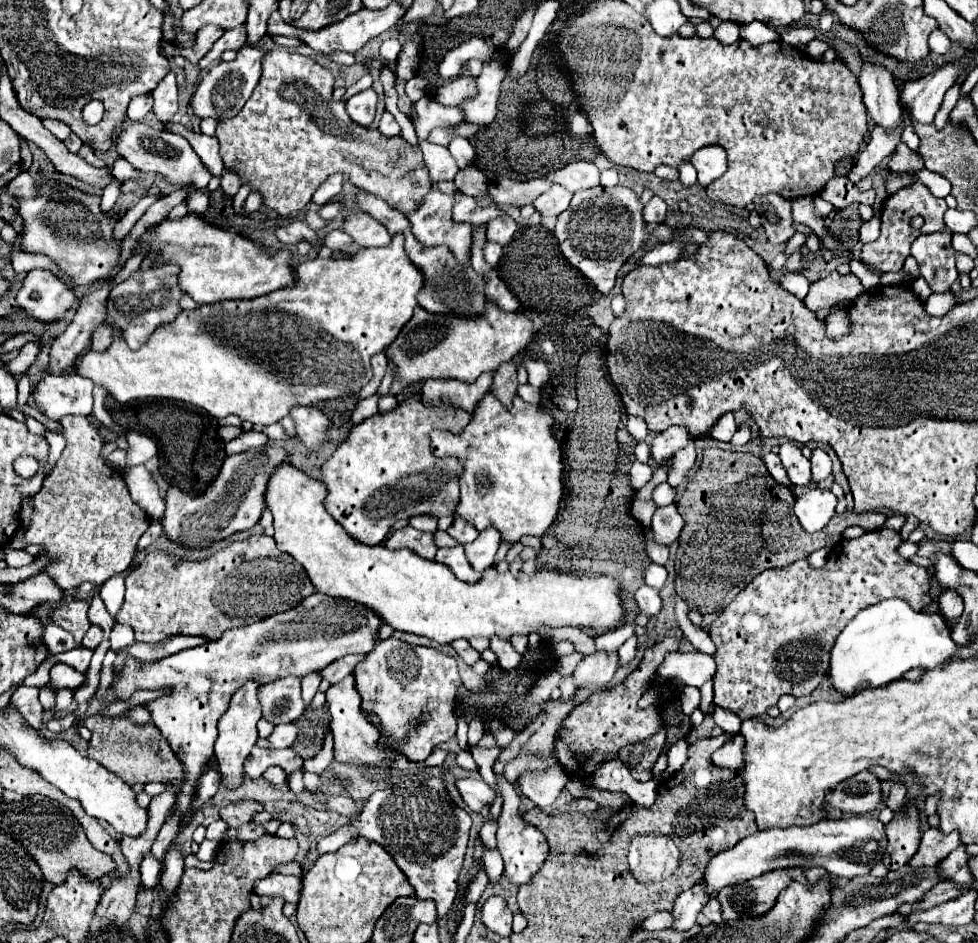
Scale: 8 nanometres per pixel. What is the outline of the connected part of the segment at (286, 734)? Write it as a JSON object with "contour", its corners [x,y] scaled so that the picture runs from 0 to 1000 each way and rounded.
{"contour":[[[297,767],[297,769],[282,769],[280,775],[278,775],[278,779],[274,782],[274,786],[276,786],[276,790],[278,790],[280,794],[299,792],[299,788],[301,788],[303,782],[305,782],[305,777],[307,777],[307,773],[305,773],[301,767]]]}

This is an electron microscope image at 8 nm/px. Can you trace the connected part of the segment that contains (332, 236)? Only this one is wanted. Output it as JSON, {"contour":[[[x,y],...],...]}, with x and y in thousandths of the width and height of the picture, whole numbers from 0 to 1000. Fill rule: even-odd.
{"contour":[[[337,245],[333,251],[331,251],[331,260],[342,264],[342,266],[350,266],[352,262],[356,262],[360,258],[358,251],[354,251],[350,245]]]}

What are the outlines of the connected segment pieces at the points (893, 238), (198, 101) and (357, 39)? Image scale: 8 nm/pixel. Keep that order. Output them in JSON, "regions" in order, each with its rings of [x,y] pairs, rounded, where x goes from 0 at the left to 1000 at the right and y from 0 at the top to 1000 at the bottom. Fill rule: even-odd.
{"regions":[[[[935,194],[935,196],[930,196],[930,198],[920,200],[918,205],[910,207],[910,209],[906,211],[906,215],[904,215],[904,220],[902,220],[902,228],[900,228],[900,232],[902,232],[900,251],[898,251],[894,258],[881,260],[881,268],[879,268],[881,277],[883,277],[890,285],[894,285],[894,287],[898,287],[898,290],[920,287],[922,281],[924,281],[924,277],[926,277],[926,273],[930,270],[930,260],[933,260],[933,256],[935,256],[937,251],[967,243],[967,239],[965,239],[965,234],[963,234],[963,228],[965,228],[967,222],[969,222],[969,220],[967,220],[967,213],[955,209],[955,207],[949,203],[949,198],[943,196],[943,194]],[[935,228],[943,228],[943,230],[945,230],[945,239],[943,239],[941,245],[930,239],[930,232],[933,232]]],[[[249,48],[243,54],[243,60],[235,67],[225,65],[223,69],[219,69],[202,88],[198,101],[194,103],[194,113],[196,120],[204,126],[211,124],[219,124],[221,128],[229,128],[229,126],[237,126],[245,120],[245,116],[249,113],[252,105],[258,101],[260,92],[264,90],[266,84],[266,63],[268,63],[270,54],[266,50],[256,50]]],[[[399,3],[395,10],[387,10],[387,12],[378,12],[378,10],[370,10],[362,16],[356,16],[352,22],[344,24],[344,27],[335,27],[327,33],[309,33],[309,43],[319,50],[323,56],[339,56],[339,54],[354,54],[354,56],[364,56],[366,52],[370,52],[378,41],[391,37],[393,33],[397,33],[401,27],[405,27],[405,22],[413,16],[413,10],[409,7],[409,3]]]]}

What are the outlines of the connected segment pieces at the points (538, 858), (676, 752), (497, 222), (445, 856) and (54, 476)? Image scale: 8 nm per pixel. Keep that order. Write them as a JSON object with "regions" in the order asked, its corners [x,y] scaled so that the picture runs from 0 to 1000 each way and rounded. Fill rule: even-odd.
{"regions":[[[[509,822],[509,832],[513,837],[515,854],[513,854],[513,862],[511,862],[511,869],[509,869],[507,890],[509,890],[509,902],[515,911],[515,930],[521,932],[526,938],[536,938],[536,936],[542,934],[542,928],[546,928],[552,922],[552,917],[556,915],[556,911],[560,907],[560,892],[548,877],[540,875],[532,866],[532,862],[530,862],[532,843],[530,843],[528,835],[524,830],[519,830],[513,822]]],[[[695,784],[691,786],[685,794],[683,794],[683,813],[681,818],[677,820],[677,824],[683,824],[683,822],[689,822],[695,818],[697,809],[701,809],[701,794],[703,794],[703,786],[701,784]]],[[[513,228],[511,232],[503,232],[499,236],[499,245],[497,245],[497,251],[509,260],[519,260],[524,249],[528,247],[530,239],[528,234],[521,230],[521,228]]],[[[421,822],[397,837],[380,841],[366,871],[352,875],[344,883],[327,890],[325,905],[339,905],[366,885],[389,894],[397,905],[401,905],[403,913],[417,930],[424,944],[424,950],[429,954],[445,957],[450,977],[456,972],[464,959],[481,877],[481,864],[462,852],[450,824],[431,826],[431,822]]],[[[69,440],[61,444],[61,449],[62,460],[69,466],[67,474],[61,485],[63,489],[57,491],[51,506],[45,508],[39,525],[35,525],[35,544],[33,544],[31,561],[25,565],[25,569],[14,572],[10,578],[17,583],[24,583],[31,577],[47,578],[47,584],[43,589],[55,591],[55,597],[49,603],[45,603],[45,608],[49,608],[65,625],[80,622],[86,616],[96,616],[98,620],[102,620],[115,610],[129,606],[129,601],[135,597],[135,591],[139,586],[139,576],[153,555],[151,555],[151,546],[133,529],[131,516],[127,514],[123,502],[110,497],[108,487],[102,487],[100,480],[106,468],[102,466],[94,449],[90,449],[89,442]],[[88,470],[92,470],[94,478],[86,476]]]]}

